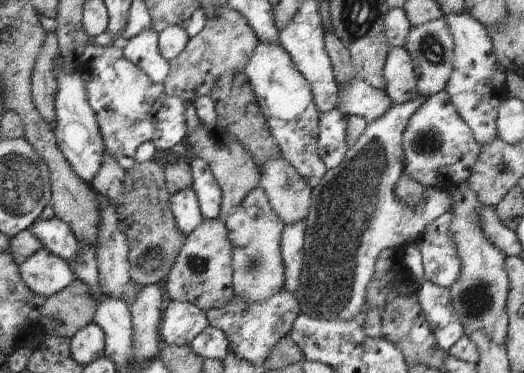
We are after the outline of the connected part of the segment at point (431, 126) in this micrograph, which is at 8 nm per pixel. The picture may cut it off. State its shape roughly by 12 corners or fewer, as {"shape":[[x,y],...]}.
{"shape":[[450,96],[428,97],[402,136],[403,171],[444,190],[480,146]]}

